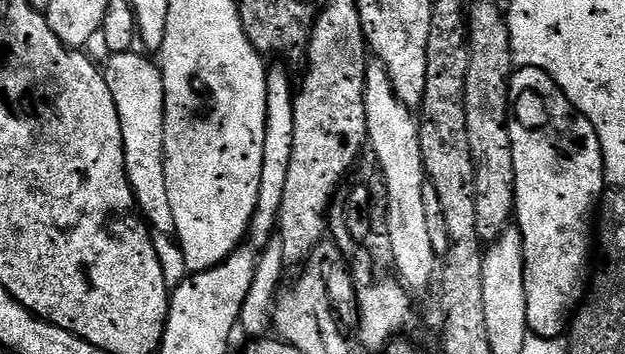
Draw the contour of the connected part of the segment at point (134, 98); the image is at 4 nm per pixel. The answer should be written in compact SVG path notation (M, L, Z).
M137 51L112 54L103 67L107 87L111 90L116 111L119 112L120 130L123 131L125 170L128 171L129 185L136 195L138 210L148 221L154 232L172 236L175 217L168 198L165 167L165 92L160 66L137 54Z

